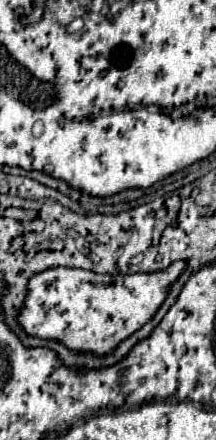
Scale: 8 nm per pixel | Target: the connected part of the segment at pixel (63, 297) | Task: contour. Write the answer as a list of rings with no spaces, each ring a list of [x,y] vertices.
[[[172,264],[164,272],[154,274],[127,274],[125,276],[101,275],[94,272],[84,272],[78,268],[50,268],[46,272],[34,274],[30,278],[30,294],[26,298],[26,306],[18,316],[22,328],[38,338],[56,338],[66,344],[70,350],[86,350],[96,354],[108,354],[120,340],[142,328],[158,310],[158,306],[166,298],[168,286],[180,276],[186,264]]]

